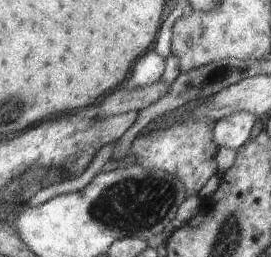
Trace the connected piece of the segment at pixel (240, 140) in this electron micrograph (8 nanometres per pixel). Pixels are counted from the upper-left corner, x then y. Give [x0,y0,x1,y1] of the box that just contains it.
[213,111,255,147]

